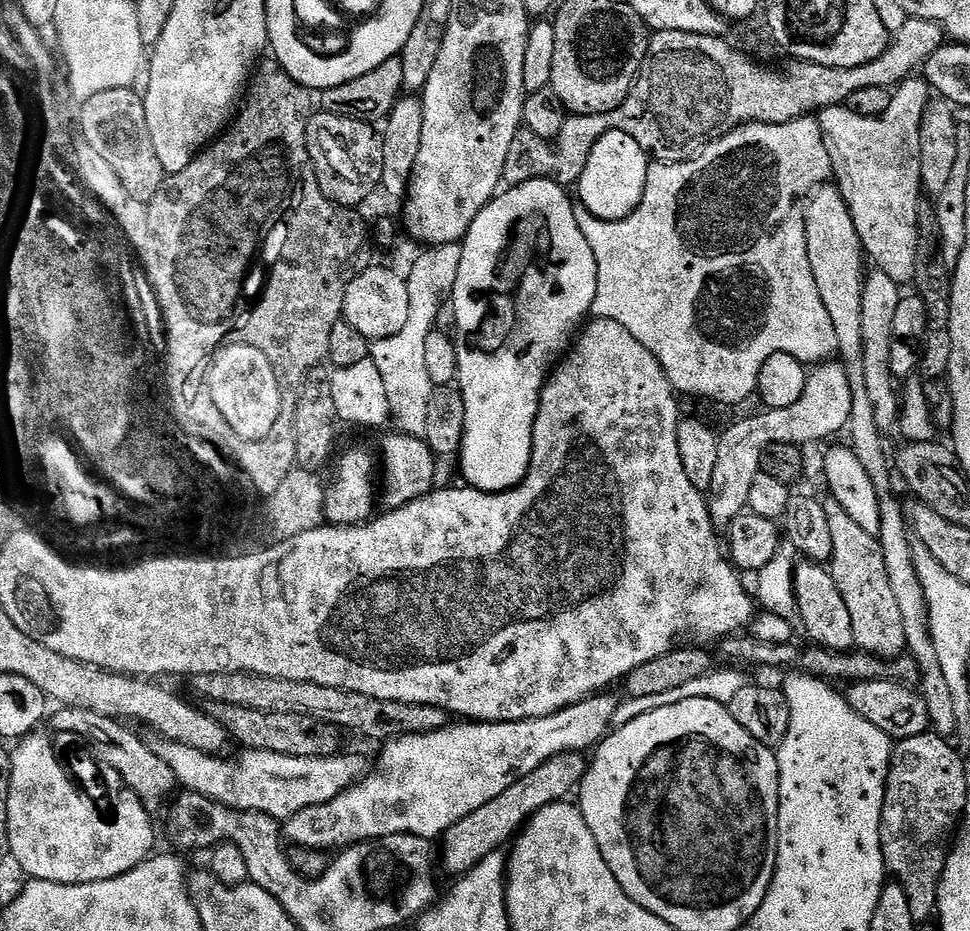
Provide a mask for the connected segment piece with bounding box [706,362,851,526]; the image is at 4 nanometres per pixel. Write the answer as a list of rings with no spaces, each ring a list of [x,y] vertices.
[[[824,362],[811,369],[806,390],[802,390],[802,398],[794,402],[794,406],[785,408],[769,408],[760,410],[757,416],[748,416],[737,424],[729,426],[725,432],[719,433],[718,458],[714,465],[714,480],[710,482],[706,499],[708,502],[708,513],[712,515],[712,522],[717,526],[727,526],[734,522],[738,516],[747,509],[750,496],[750,486],[754,478],[760,473],[760,459],[763,452],[772,444],[788,443],[799,445],[803,438],[806,443],[812,444],[815,440],[828,440],[845,431],[848,420],[851,418],[851,390],[850,382],[847,381],[846,370],[840,362]]]

